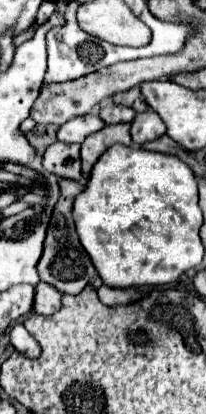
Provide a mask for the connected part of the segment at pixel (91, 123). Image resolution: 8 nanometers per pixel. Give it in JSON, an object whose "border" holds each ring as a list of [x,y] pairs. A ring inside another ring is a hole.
{"border":[[[86,114],[86,116],[74,118],[74,120],[66,122],[64,126],[60,126],[60,130],[58,130],[58,140],[68,142],[68,144],[72,144],[72,142],[82,144],[86,136],[90,136],[90,134],[102,130],[102,128],[104,128],[102,118],[98,118],[96,114]]]}

